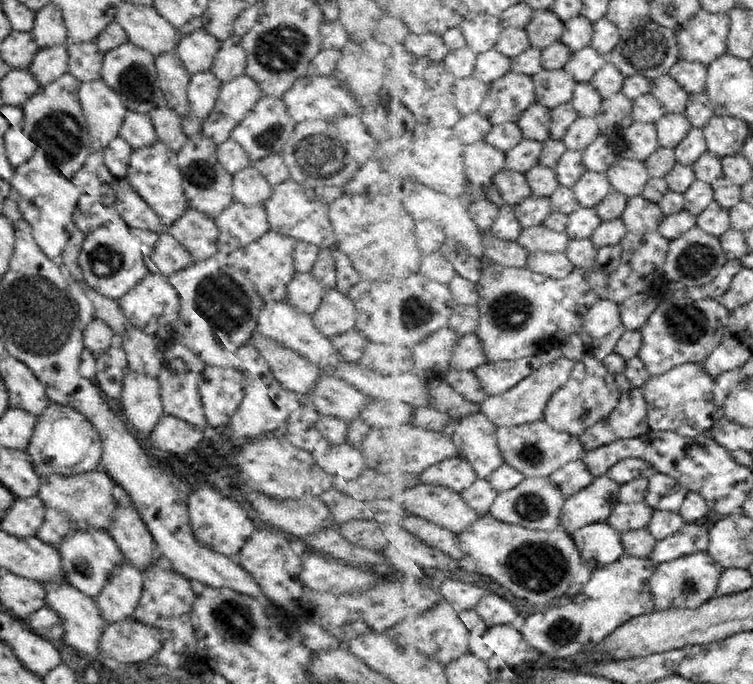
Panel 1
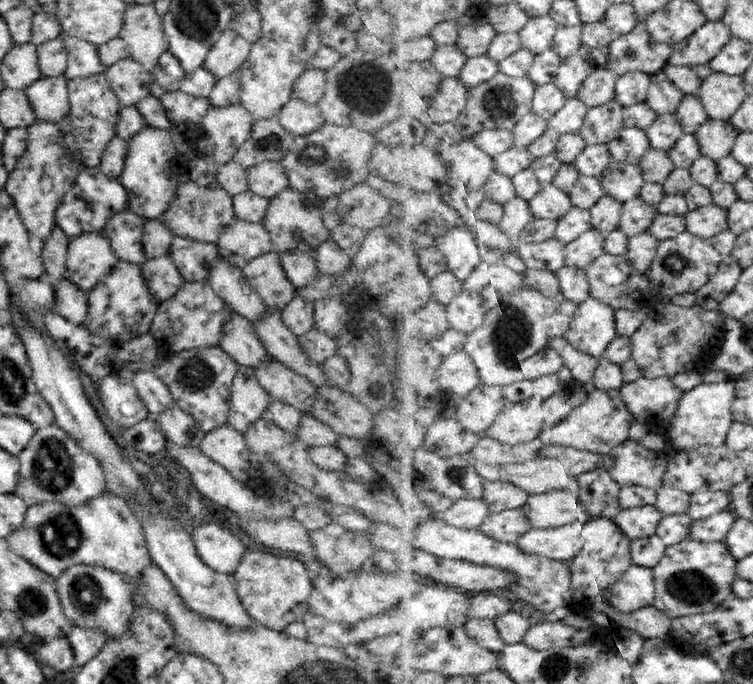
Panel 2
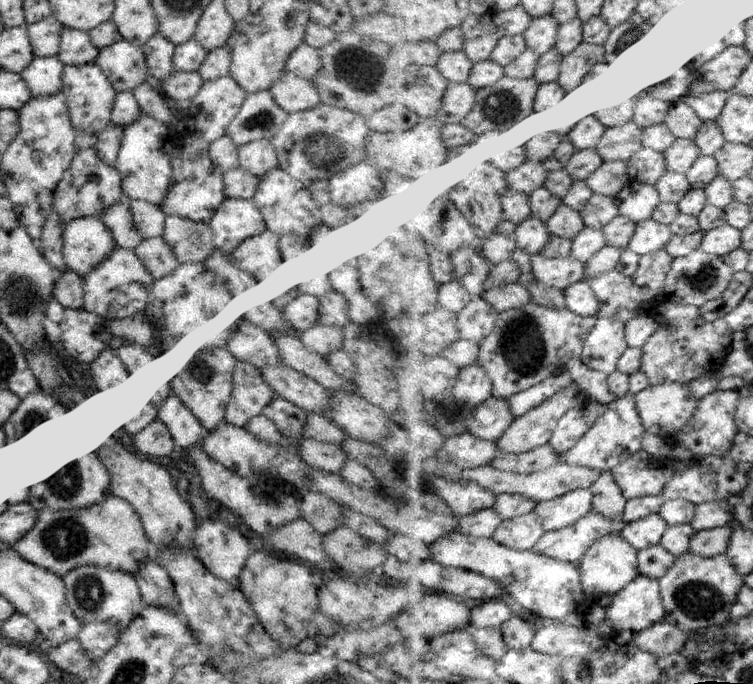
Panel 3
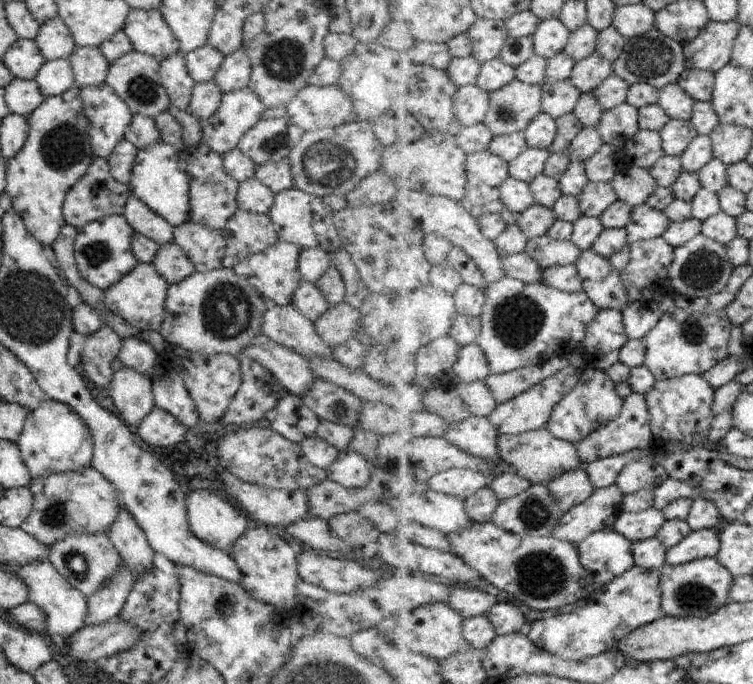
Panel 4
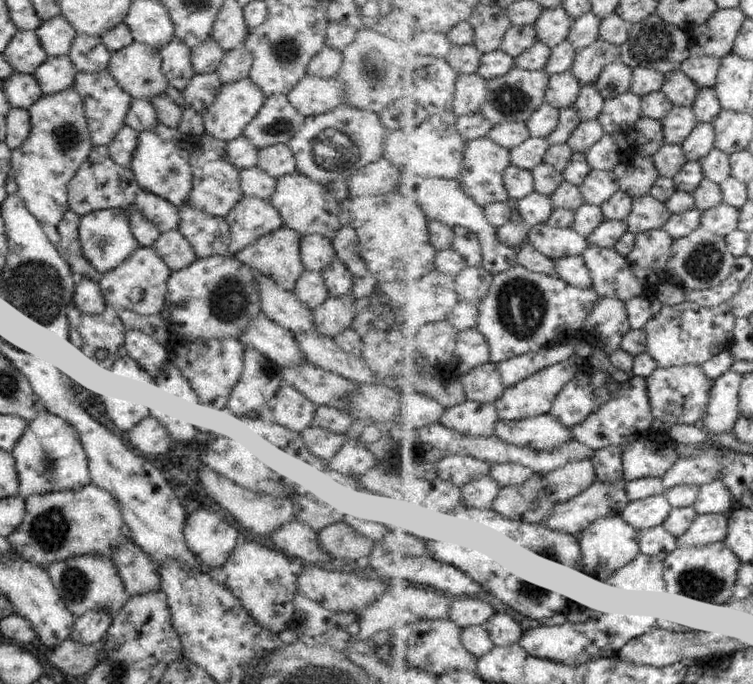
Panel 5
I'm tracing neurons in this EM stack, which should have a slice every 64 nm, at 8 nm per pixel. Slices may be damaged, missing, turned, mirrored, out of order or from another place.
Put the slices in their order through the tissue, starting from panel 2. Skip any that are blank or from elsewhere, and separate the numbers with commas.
2, 3, 5, 4, 1

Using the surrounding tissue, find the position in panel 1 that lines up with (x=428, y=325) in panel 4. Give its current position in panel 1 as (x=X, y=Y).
(x=420, y=317)

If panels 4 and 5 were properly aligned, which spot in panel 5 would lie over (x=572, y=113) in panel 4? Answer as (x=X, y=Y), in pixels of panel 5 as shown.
(x=577, y=100)

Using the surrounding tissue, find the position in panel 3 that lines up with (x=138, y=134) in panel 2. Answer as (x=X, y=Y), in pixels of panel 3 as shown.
(x=128, y=116)

